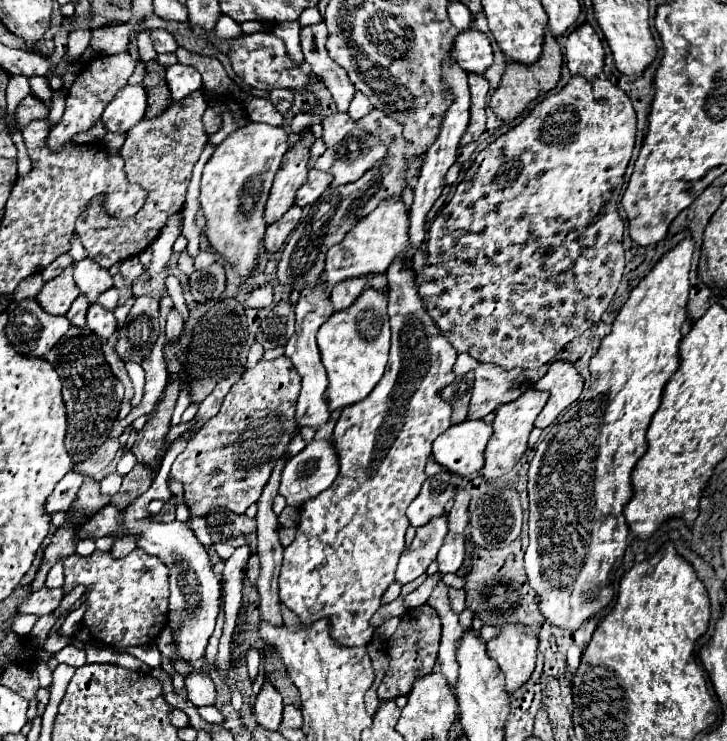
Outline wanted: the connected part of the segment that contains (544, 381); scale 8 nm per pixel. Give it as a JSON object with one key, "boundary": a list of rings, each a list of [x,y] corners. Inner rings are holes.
{"boundary":[[[554,361],[548,373],[534,383],[536,389],[544,389],[550,393],[548,403],[536,417],[536,427],[548,427],[570,403],[574,403],[584,387],[584,379],[580,379],[576,367],[568,361]]]}

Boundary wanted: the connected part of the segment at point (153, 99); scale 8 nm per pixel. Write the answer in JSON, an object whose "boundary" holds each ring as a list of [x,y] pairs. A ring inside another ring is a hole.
{"boundary":[[[156,59],[146,63],[146,75],[144,75],[144,81],[142,81],[142,87],[146,89],[146,95],[148,95],[146,117],[160,115],[172,103],[170,91],[168,91],[166,79],[164,79],[164,71],[166,69]]]}

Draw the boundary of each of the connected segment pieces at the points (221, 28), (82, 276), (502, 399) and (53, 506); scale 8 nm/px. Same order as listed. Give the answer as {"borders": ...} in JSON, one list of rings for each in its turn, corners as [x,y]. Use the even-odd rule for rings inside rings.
{"borders":[[[[222,15],[214,27],[214,33],[220,41],[228,41],[228,39],[238,39],[242,35],[242,29],[240,29],[240,23],[230,19],[228,15]]],[[[86,257],[76,263],[74,267],[74,281],[80,287],[80,291],[88,297],[90,303],[96,303],[96,297],[112,287],[112,275],[108,269],[100,267],[94,259]]],[[[480,363],[474,373],[476,377],[468,407],[468,419],[482,419],[484,415],[492,413],[498,405],[518,399],[528,389],[528,379],[522,369],[506,371],[492,363]]],[[[70,471],[68,475],[64,475],[64,479],[56,485],[52,495],[48,497],[46,511],[50,511],[50,513],[56,513],[56,511],[68,513],[78,489],[80,489],[80,475],[76,475],[76,471]]]]}

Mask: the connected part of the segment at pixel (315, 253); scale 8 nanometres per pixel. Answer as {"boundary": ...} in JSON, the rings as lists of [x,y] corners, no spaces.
{"boundary":[[[372,109],[366,117],[362,117],[360,121],[354,121],[348,113],[334,113],[330,117],[322,119],[322,127],[324,127],[324,143],[328,147],[332,147],[332,143],[340,143],[346,135],[350,135],[352,129],[362,127],[368,133],[376,135],[380,139],[380,143],[384,143],[388,147],[388,155],[384,157],[384,165],[366,171],[356,183],[346,183],[340,187],[328,187],[328,191],[324,191],[324,195],[320,195],[320,199],[316,203],[312,203],[304,215],[304,219],[298,223],[298,227],[290,233],[288,243],[282,249],[282,257],[278,261],[276,267],[276,275],[280,285],[288,285],[294,291],[302,293],[306,287],[314,289],[324,273],[324,261],[326,261],[326,253],[332,245],[340,243],[344,239],[344,235],[348,231],[352,231],[354,223],[364,219],[366,215],[372,213],[372,209],[376,209],[384,199],[400,199],[402,191],[418,179],[420,175],[420,167],[424,163],[422,157],[414,157],[414,159],[406,159],[406,151],[408,151],[408,143],[402,137],[402,125],[394,123],[392,117],[384,115],[384,111]]]}

